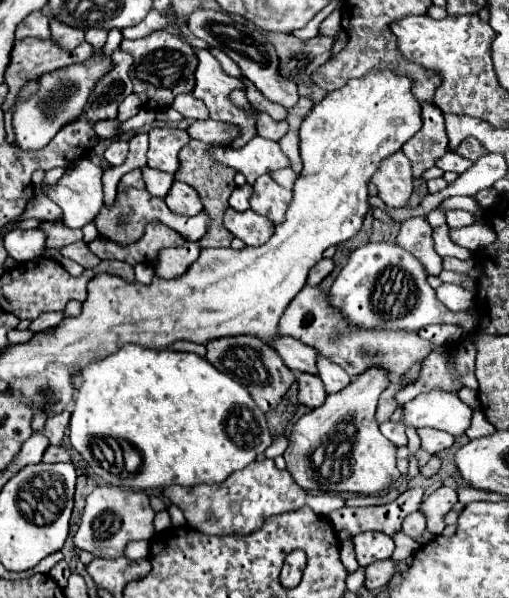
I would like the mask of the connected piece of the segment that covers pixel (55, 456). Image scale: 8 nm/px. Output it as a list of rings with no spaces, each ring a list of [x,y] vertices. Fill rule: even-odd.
[[[48,446],[42,462],[70,462],[70,454],[62,446]]]

